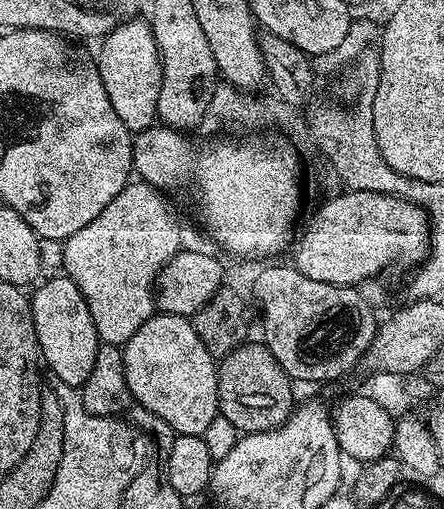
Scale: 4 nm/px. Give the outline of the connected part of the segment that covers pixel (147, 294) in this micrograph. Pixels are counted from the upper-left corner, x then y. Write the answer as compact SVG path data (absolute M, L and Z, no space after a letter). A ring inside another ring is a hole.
M131 180L123 188L123 192L119 192L119 196L115 196L115 200L111 200L111 204L107 204L107 208L103 208L103 212L99 216L95 216L95 220L91 220L91 224L87 224L87 228L79 228L79 232L75 232L75 236L64 239L63 245L60 247L60 249L62 248L61 262L65 265L64 277L71 279L79 288L79 292L83 292L83 300L87 300L87 308L91 308L91 320L95 320L97 337L104 345L124 347L125 342L131 340L131 336L135 336L135 332L139 332L139 328L143 328L143 324L155 312L155 287L161 269L183 249L181 226L169 211L165 197L166 195L162 191L158 190L156 186L149 185L148 182Z

